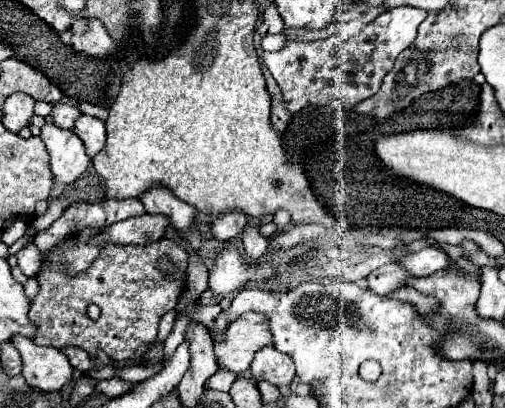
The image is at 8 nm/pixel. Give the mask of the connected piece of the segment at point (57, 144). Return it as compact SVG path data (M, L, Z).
M46 122L40 134L42 142L50 154L50 168L54 174L56 186L74 184L88 168L90 156L84 150L84 142L72 132L58 128L56 124Z

